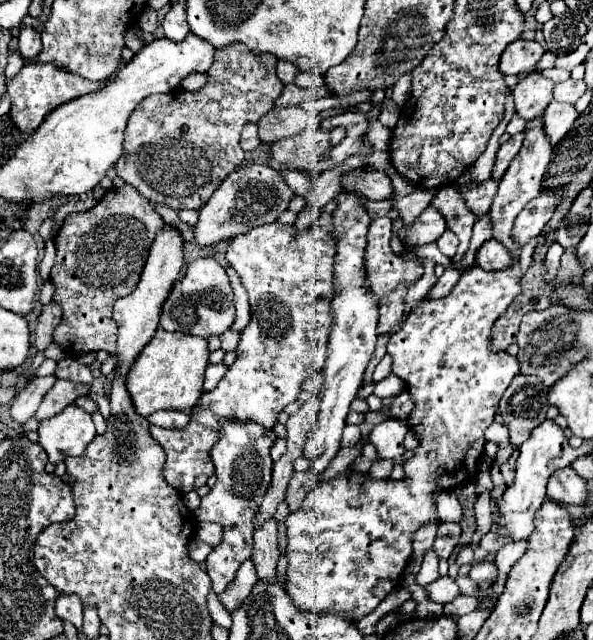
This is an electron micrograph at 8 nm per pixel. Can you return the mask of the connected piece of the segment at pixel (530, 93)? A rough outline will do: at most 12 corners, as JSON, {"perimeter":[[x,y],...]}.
{"perimeter":[[538,71],[514,87],[516,113],[540,117],[554,83]]}

